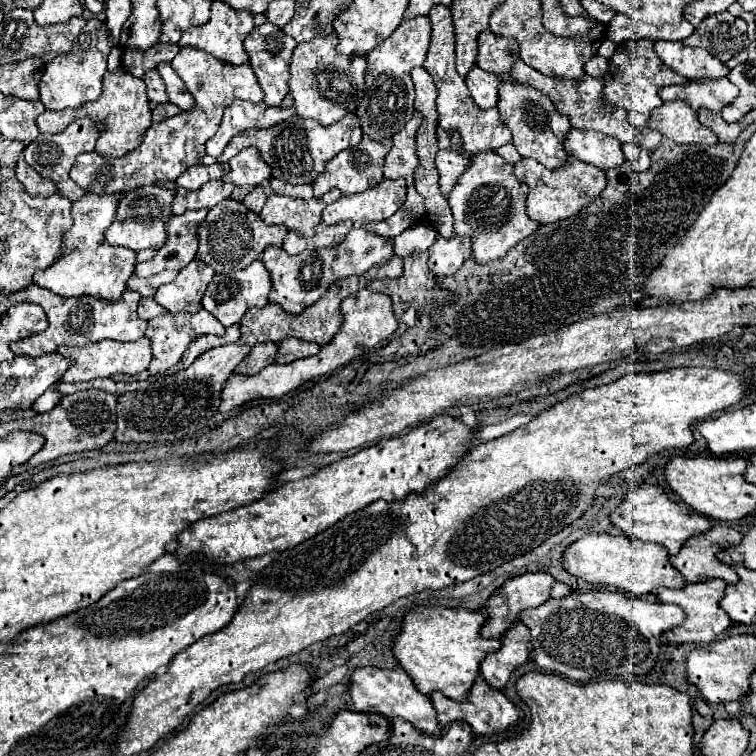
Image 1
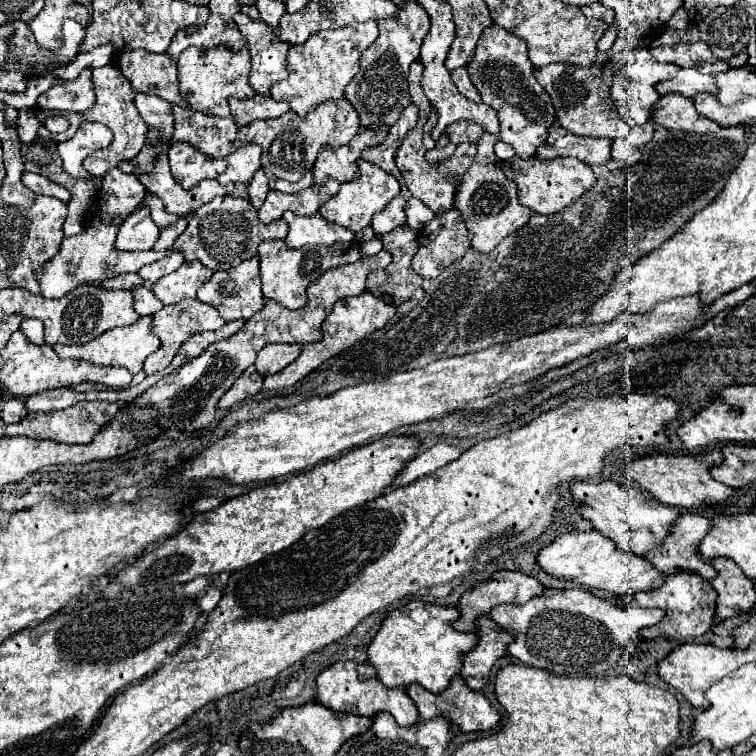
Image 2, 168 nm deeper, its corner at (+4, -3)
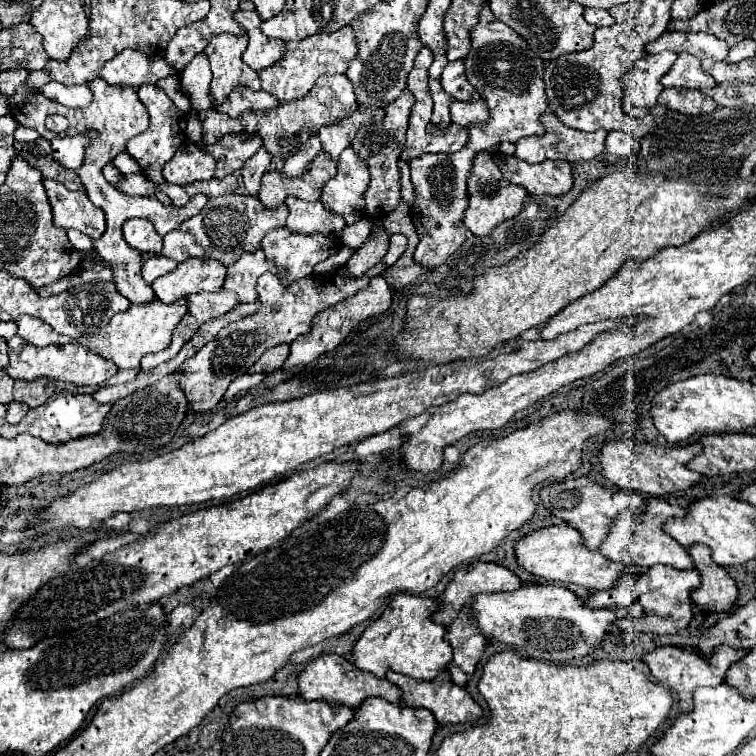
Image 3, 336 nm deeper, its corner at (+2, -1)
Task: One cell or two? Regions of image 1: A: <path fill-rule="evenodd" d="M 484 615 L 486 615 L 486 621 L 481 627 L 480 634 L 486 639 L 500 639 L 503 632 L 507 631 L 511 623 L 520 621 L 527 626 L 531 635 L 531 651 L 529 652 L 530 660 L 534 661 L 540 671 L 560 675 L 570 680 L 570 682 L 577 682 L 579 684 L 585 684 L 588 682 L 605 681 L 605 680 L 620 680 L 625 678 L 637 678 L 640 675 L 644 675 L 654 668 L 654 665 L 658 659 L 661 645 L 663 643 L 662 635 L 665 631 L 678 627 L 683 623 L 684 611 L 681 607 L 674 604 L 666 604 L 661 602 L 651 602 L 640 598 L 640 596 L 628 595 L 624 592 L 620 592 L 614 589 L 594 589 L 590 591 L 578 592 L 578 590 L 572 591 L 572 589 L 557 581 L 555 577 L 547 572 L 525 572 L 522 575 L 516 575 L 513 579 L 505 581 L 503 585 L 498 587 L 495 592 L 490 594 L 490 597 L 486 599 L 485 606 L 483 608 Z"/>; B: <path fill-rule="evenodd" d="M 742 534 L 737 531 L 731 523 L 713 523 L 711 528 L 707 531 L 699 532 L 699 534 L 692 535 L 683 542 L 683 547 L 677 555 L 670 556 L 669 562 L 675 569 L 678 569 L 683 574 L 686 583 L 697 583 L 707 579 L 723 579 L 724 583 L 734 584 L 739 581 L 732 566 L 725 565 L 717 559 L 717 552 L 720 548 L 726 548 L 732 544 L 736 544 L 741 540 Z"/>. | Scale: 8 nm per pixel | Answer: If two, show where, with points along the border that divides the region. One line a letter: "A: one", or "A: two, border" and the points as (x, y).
A: two, border (571, 592), (558, 598), (551, 598), (536, 606), (522, 609), (517, 615), (518, 620)
B: one

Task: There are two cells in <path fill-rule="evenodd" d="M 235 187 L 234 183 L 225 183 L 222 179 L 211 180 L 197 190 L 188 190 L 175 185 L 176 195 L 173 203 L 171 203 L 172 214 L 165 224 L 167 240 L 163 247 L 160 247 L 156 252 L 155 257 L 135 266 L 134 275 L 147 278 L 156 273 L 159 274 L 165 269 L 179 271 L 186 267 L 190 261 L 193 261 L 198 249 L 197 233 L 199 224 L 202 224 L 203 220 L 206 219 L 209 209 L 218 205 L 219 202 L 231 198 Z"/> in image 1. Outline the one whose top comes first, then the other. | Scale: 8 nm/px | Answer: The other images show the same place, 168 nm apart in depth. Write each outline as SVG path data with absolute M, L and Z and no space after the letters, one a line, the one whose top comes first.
M222 179L211 180L201 189L188 190L175 185L176 195L171 209L173 215L183 215L184 211L211 209L219 202L231 198L234 183L225 183Z
M198 209L184 211L183 215L171 214L171 217L169 217L165 224L167 240L163 244L163 247L160 247L152 259L138 263L137 266L135 266L134 275L147 278L156 273L159 274L161 271L165 271L165 269L179 271L183 269L183 267L186 267L190 261L196 258L198 249L198 227L199 224L202 224L203 220L206 219L207 213L208 209Z

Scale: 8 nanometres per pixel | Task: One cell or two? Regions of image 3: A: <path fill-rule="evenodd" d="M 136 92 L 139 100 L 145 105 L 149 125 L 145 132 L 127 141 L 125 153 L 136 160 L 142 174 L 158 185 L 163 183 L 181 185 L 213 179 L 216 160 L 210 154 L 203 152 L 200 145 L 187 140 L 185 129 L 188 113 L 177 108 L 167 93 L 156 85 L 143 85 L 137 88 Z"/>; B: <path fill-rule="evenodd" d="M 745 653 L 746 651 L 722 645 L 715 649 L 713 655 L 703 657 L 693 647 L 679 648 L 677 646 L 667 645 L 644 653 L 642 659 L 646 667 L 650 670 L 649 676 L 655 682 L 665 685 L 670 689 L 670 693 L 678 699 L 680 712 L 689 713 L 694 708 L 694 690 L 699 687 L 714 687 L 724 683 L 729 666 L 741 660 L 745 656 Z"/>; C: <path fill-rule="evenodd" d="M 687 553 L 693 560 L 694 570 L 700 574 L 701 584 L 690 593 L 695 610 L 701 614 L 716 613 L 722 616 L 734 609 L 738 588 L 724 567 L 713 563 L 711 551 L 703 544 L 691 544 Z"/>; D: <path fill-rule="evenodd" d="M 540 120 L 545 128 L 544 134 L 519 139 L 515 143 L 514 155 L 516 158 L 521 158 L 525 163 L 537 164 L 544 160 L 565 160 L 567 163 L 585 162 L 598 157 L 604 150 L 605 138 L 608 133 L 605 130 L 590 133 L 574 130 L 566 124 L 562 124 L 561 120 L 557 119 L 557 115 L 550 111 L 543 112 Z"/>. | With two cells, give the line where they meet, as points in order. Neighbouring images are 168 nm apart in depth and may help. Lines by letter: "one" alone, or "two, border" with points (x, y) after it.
A: two, border (186, 140), (177, 148), (172, 158), (162, 168), (161, 173), (166, 182)
B: one
C: one
D: one

